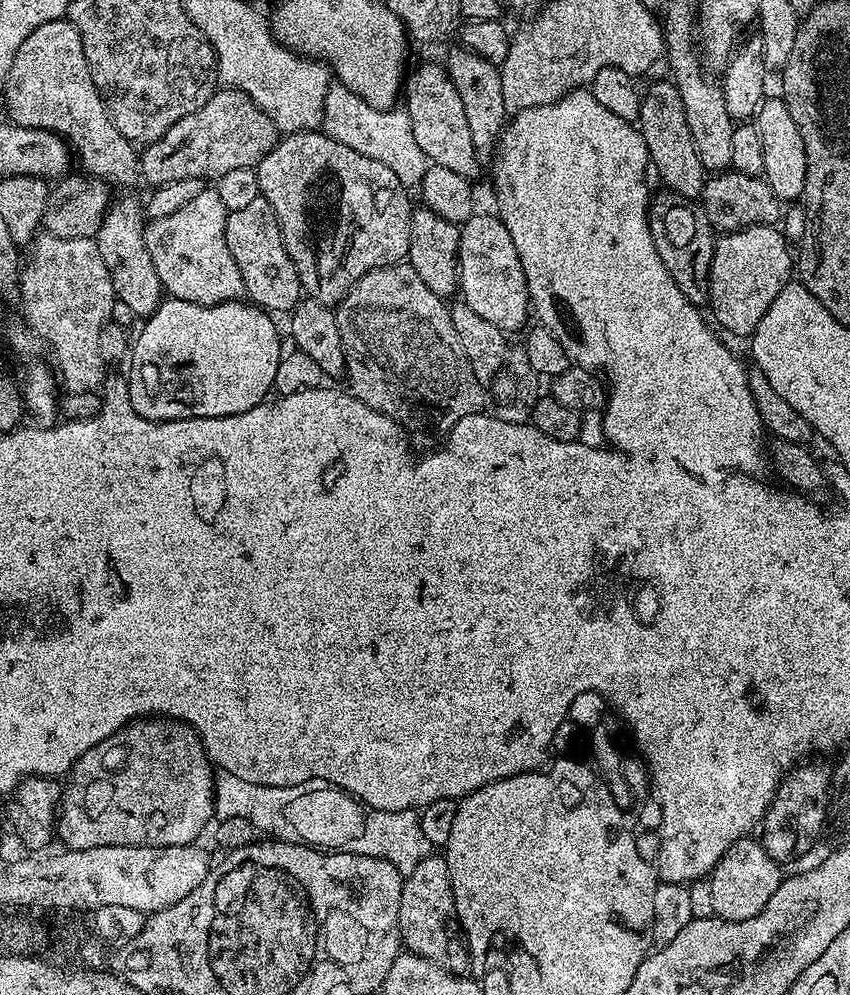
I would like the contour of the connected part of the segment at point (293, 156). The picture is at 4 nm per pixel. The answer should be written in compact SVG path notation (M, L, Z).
M323 130L289 132L277 139L270 154L266 154L266 158L256 165L255 172L259 195L270 202L280 227L285 230L304 228L297 234L296 240L287 241L290 258L300 269L301 289L308 290L311 284L321 280L330 295L343 298L367 272L388 264L399 264L407 257L414 204L408 201L409 189L398 182L394 170L382 166L382 162L374 162L374 158L366 158L366 154L350 150L350 146L342 146L342 142L330 138Z

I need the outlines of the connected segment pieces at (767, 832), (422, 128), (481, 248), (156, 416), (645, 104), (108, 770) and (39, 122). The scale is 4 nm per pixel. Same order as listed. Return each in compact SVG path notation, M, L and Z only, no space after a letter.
M802 762L784 777L768 812L764 815L762 843L766 854L770 854L770 858L777 862L796 860L799 856L806 855L828 820L828 792L830 796L834 788L833 765L812 763L816 762Z
M443 63L420 64L416 69L409 71L406 76L406 111L410 118L410 126L414 126L414 139L422 154L437 169L448 174L473 174L482 168L482 161L476 157L474 141L470 139L470 125L466 123L466 110L462 107L462 98L458 98L458 90L454 90L454 82L448 76L448 69Z
M473 214L460 228L458 292L463 303L468 304L474 314L486 318L486 322L494 322L494 326L501 328L504 333L513 334L512 332L518 331L520 327L523 329L529 323L528 316L530 320L528 283L522 270L522 262L512 245L510 230L506 230L499 215L491 215Z
M161 299L154 314L139 325L130 348L126 383L132 409L147 420L185 420L242 414L264 403L273 391L274 374L278 374L282 355L280 332L271 319L275 320L251 302L228 300L225 304L195 304Z
M671 79L656 80L640 97L638 127L646 142L651 167L660 175L667 191L699 201L704 195L706 173L698 162L698 150L694 150L694 138L690 138L690 126L686 123L686 106L682 106L682 94Z
M141 718L120 728L110 738L98 742L86 754L72 765L70 775L62 788L62 795L58 805L58 840L64 844L65 849L90 850L98 846L126 846L127 848L169 848L170 846L182 846L183 844L196 844L199 836L203 834L204 827L211 825L216 810L216 777L214 765L208 758L204 749L204 743L200 741L200 735L189 724L183 724L180 720L171 718Z
M67 18L55 20L54 22L46 22L42 26L38 26L38 30L34 30L34 34L30 34L30 38L26 38L26 42L22 42L22 46L14 54L14 66L10 66L10 74L8 79L3 81L4 100L8 103L8 112L11 123L18 126L26 126L27 128L47 128L49 132L55 132L58 136L63 136L68 141L71 151L74 153L75 159L80 160L80 164L85 173L94 176L98 180L107 182L109 185L128 184L132 179L138 176L138 152L131 140L127 140L118 129L114 126L114 122L108 117L108 107L104 105L104 99L100 97L100 92L94 86L94 78L90 74L90 66L86 62L86 50L82 46L82 38L78 34L78 30L71 24Z

